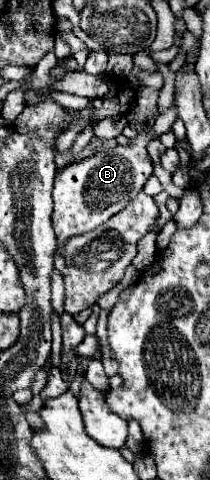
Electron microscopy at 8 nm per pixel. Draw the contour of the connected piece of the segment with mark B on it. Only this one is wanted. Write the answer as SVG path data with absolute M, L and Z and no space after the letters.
M175 105L163 115L159 115L153 123L153 127L145 127L143 133L137 133L135 139L129 139L129 145L115 145L111 149L99 151L79 163L67 165L63 171L55 177L53 187L53 231L59 243L59 249L63 251L65 239L73 235L81 235L87 231L93 231L97 225L105 223L105 219L111 219L117 211L123 211L131 199L137 197L137 193L143 191L143 185L153 175L153 163L147 153L149 141L161 137L163 133L171 131L173 121L177 119Z

